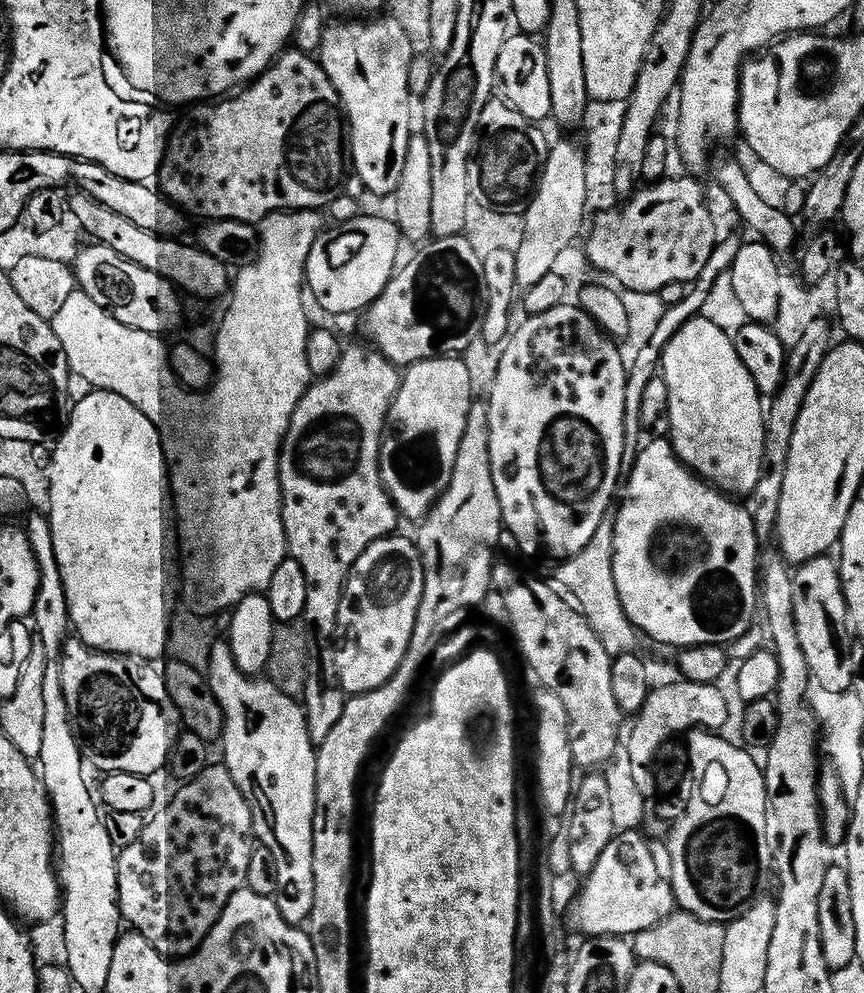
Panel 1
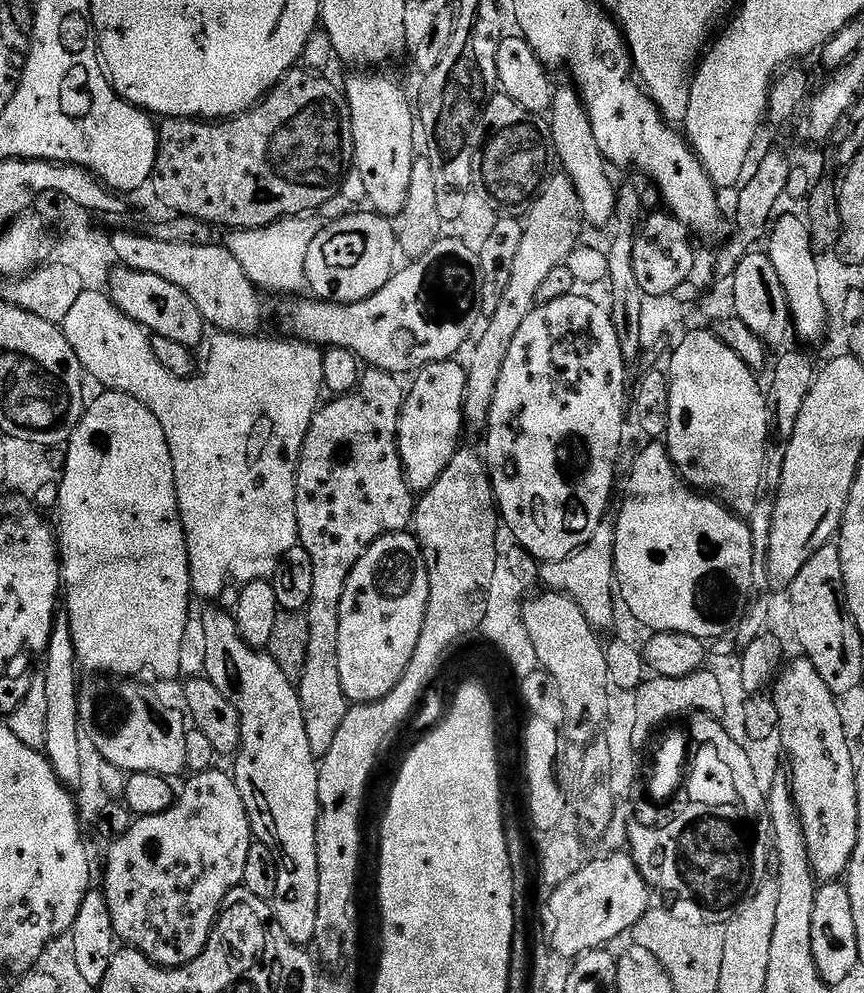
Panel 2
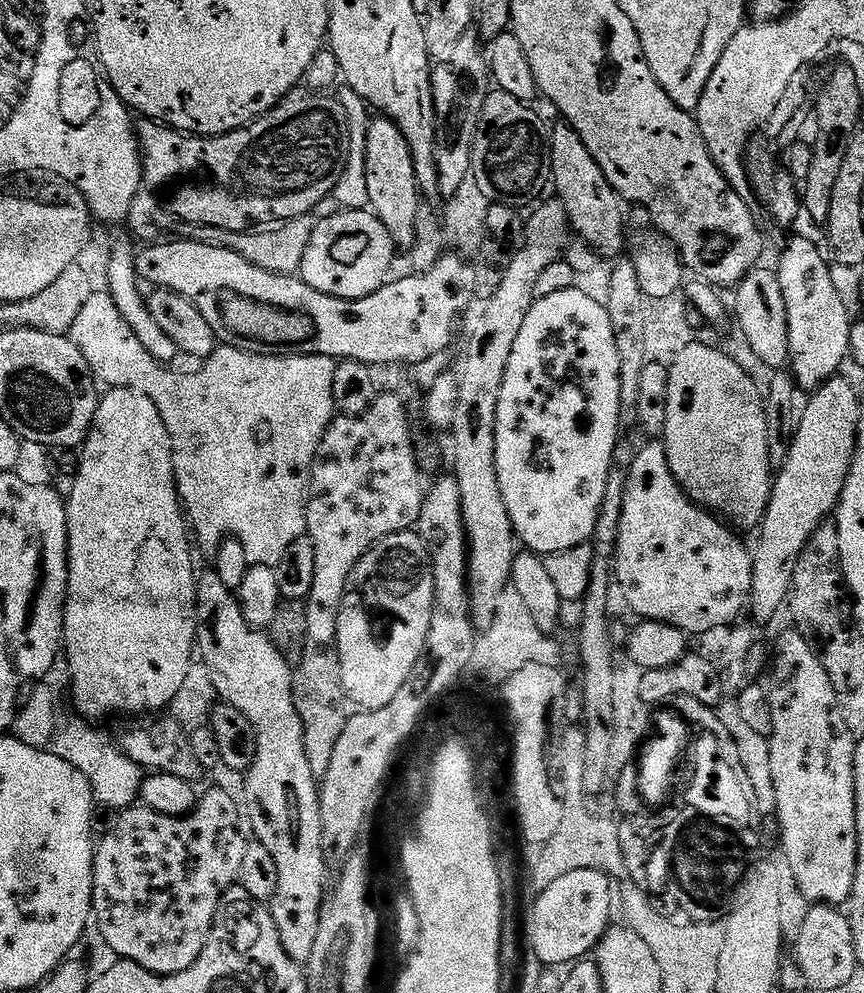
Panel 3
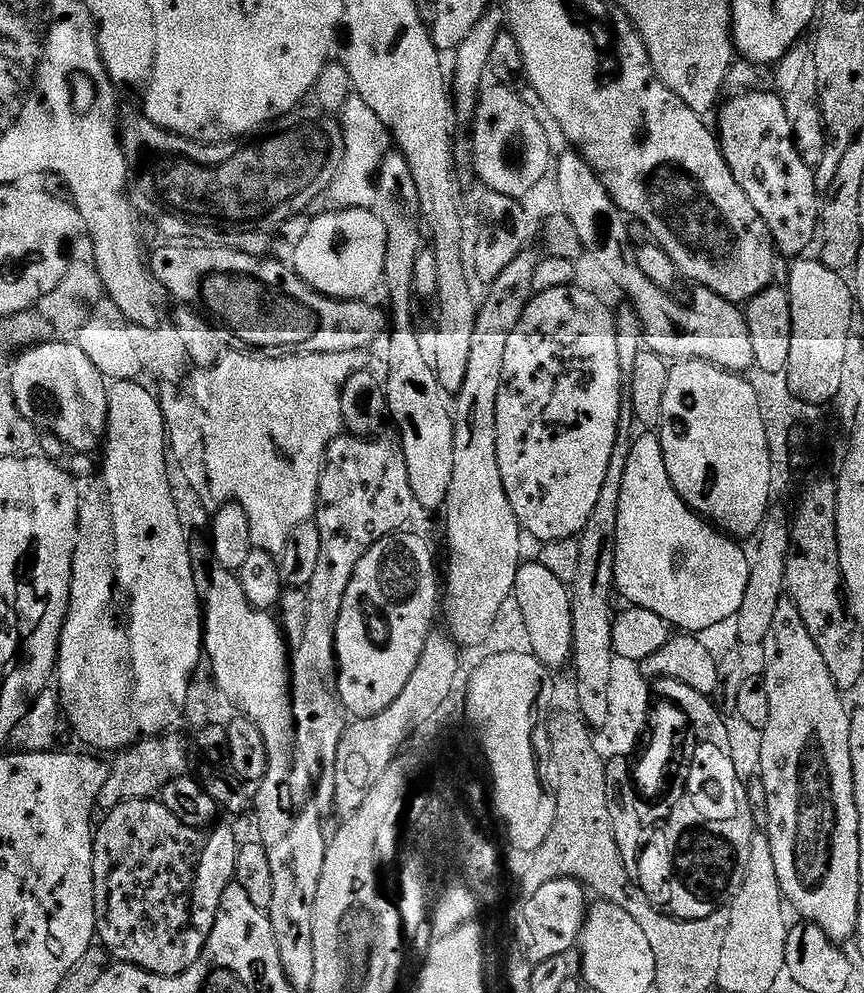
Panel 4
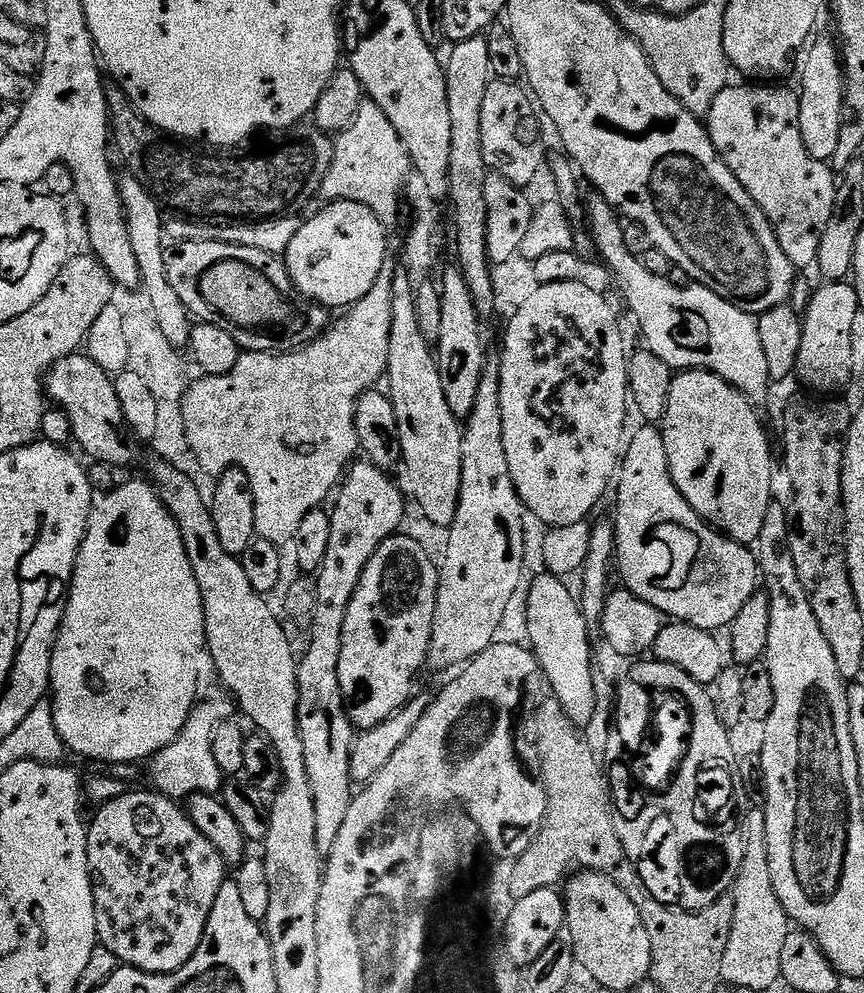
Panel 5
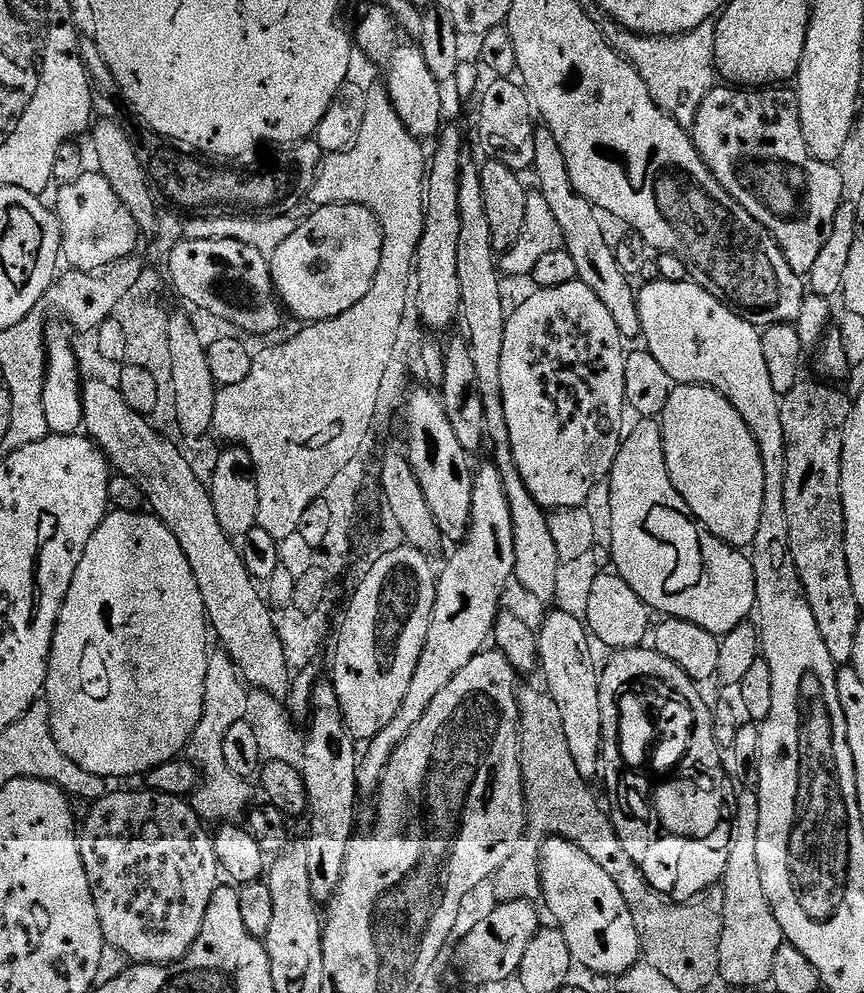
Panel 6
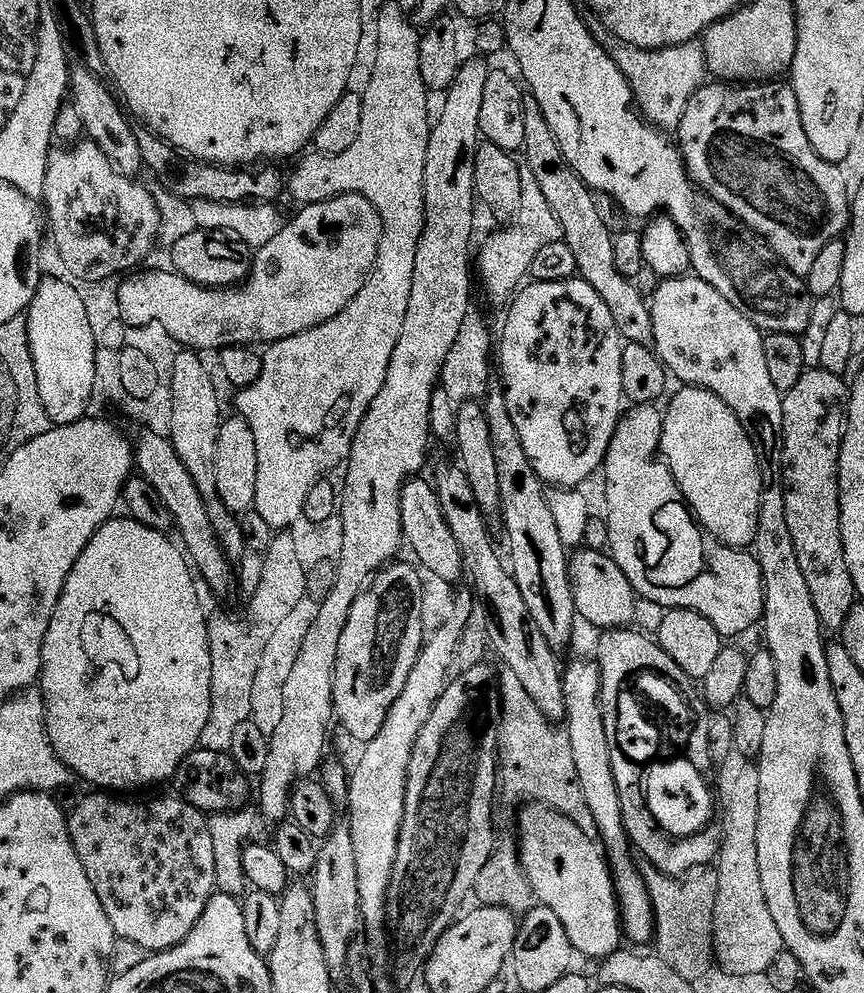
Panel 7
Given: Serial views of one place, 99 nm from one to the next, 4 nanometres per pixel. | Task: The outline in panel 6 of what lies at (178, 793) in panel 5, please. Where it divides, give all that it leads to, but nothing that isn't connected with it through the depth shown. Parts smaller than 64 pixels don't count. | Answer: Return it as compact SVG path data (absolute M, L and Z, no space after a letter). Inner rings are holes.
M223 650L213 651L206 670L206 695L203 699L202 718L191 736L187 753L200 769L201 780L192 792L189 804L205 823L221 824L239 821L251 807L252 788L245 777L236 775L226 764L223 743L227 731L235 722L244 719L249 689L236 668L236 664Z

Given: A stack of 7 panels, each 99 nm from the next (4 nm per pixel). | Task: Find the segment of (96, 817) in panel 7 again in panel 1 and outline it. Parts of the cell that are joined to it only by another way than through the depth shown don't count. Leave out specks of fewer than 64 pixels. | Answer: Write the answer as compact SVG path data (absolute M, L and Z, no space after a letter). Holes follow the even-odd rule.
M209 766L205 768L203 774L187 781L181 788L184 789L153 820L149 819L145 823L142 834L138 834L138 838L134 838L134 842L130 842L130 846L119 849L116 858L120 915L123 923L131 931L137 932L142 938L146 938L146 942L150 942L150 946L154 946L154 950L158 950L158 954L169 958L187 958L199 952L200 947L204 945L204 939L206 939L212 927L218 922L222 910L226 910L230 898L235 892L241 891L247 885L250 858L252 857L254 837L256 834L256 827L252 821L252 808L248 804L248 799L238 790L234 778L230 778L227 768L223 766L217 766L217 768L215 766Z

